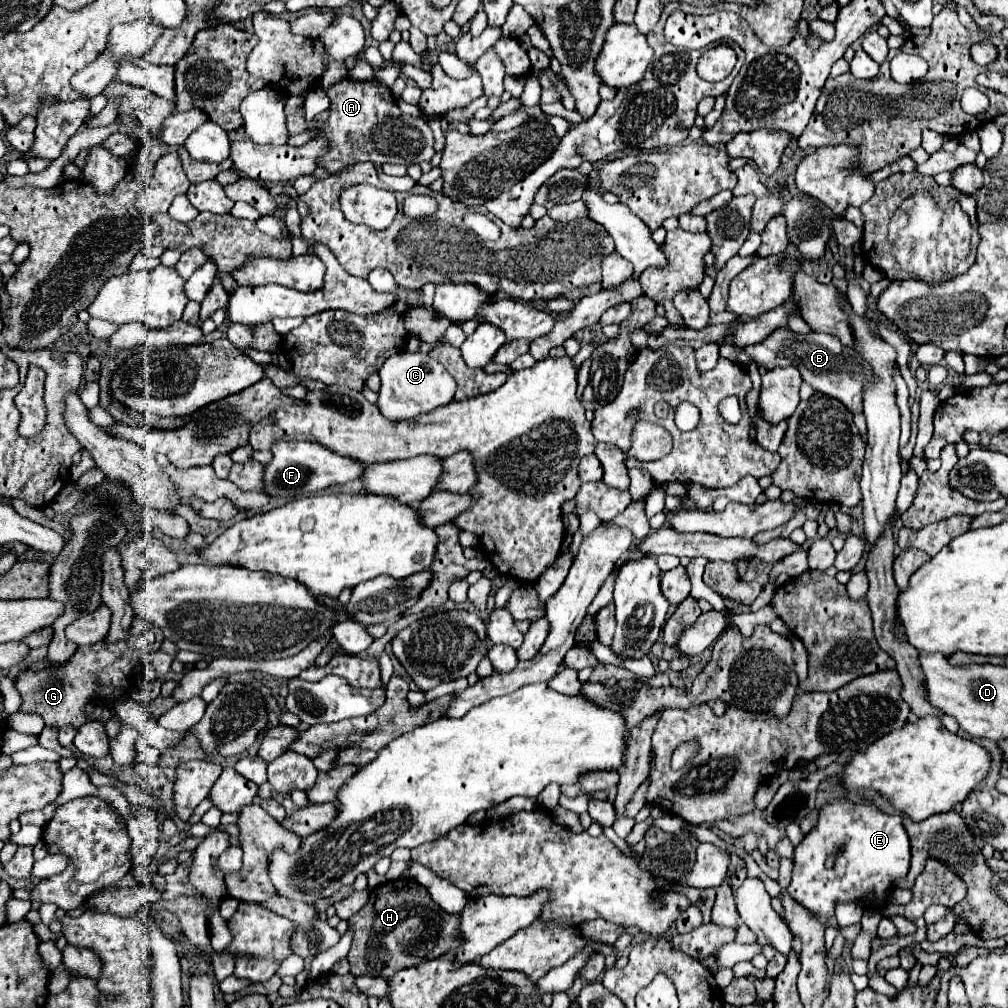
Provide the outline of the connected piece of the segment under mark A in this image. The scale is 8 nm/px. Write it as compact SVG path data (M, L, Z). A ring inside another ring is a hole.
M342 79L334 83L326 95L330 97L330 117L324 123L306 121L306 117L300 113L304 95L290 95L286 101L286 129L288 135L298 135L306 129L318 129L320 133L316 137L328 139L328 151L316 161L316 165L326 169L330 175L338 175L344 167L360 161L370 161L380 167L384 163L412 165L430 161L434 157L434 137L428 123L420 117L400 115L392 91L384 89L380 81Z

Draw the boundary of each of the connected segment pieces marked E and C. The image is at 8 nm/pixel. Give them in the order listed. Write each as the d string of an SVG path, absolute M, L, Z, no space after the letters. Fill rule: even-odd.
M840 799L832 805L826 805L820 811L820 819L818 819L816 829L812 829L804 837L804 841L794 849L794 871L792 871L792 883L788 887L788 893L798 903L802 903L804 907L808 907L812 913L816 913L820 917L834 915L836 901L862 901L862 899L866 899L874 905L884 905L888 891L892 889L892 883L896 879L906 877L908 867L910 867L910 843L908 843L908 835L902 827L902 817L886 815L870 803L852 805L846 799ZM840 845L844 845L842 853L838 853ZM830 853L838 853L838 857L834 859L832 869L826 869L826 859Z
M396 353L392 355L382 369L378 371L380 379L382 379L382 387L378 391L378 409L380 413L392 421L408 421L408 419L416 419L422 413L430 413L436 407L448 405L454 399L454 391L456 391L456 381L452 379L452 375L442 367L442 363L430 359L424 353Z

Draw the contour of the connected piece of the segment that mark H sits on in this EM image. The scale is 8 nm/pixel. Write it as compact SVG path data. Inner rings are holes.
M402 877L386 881L370 891L368 903L348 919L348 929L354 931L348 963L352 975L392 977L396 971L436 959L448 951L456 951L458 915L448 915L432 901L430 893L414 879Z

